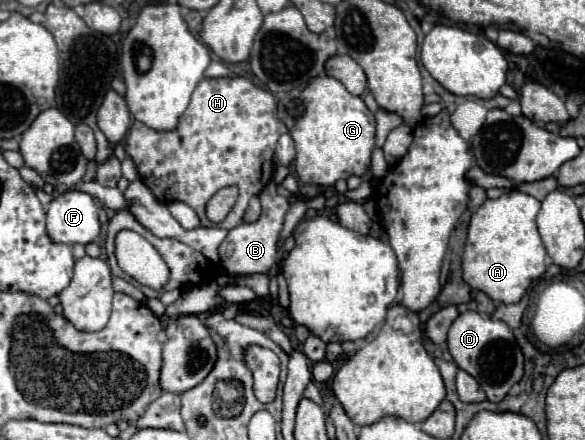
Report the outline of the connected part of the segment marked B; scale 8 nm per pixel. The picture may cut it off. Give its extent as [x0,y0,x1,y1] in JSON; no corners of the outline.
[219,182,289,276]

